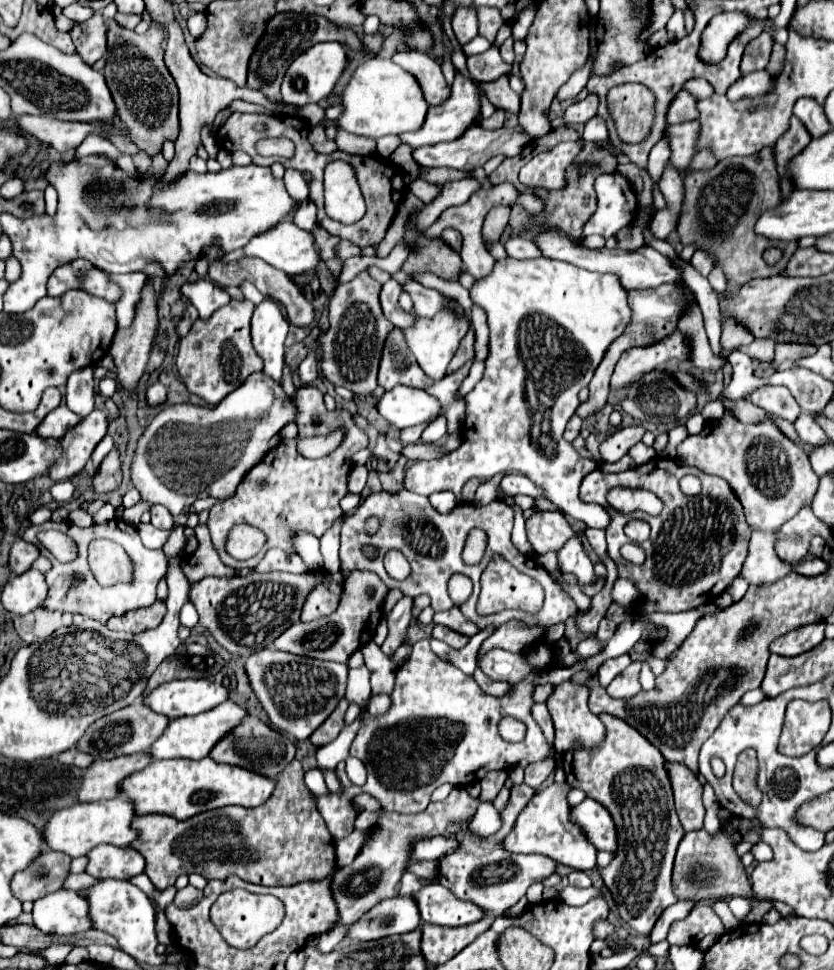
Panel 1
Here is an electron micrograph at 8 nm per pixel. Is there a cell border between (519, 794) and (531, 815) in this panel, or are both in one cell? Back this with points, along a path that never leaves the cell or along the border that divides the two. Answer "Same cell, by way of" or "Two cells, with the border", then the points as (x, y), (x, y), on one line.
Two cells, with the border (535, 792), (526, 807), (521, 810), (512, 830), (503, 838), (500, 847), (511, 854), (538, 854), (550, 857), (557, 864)

